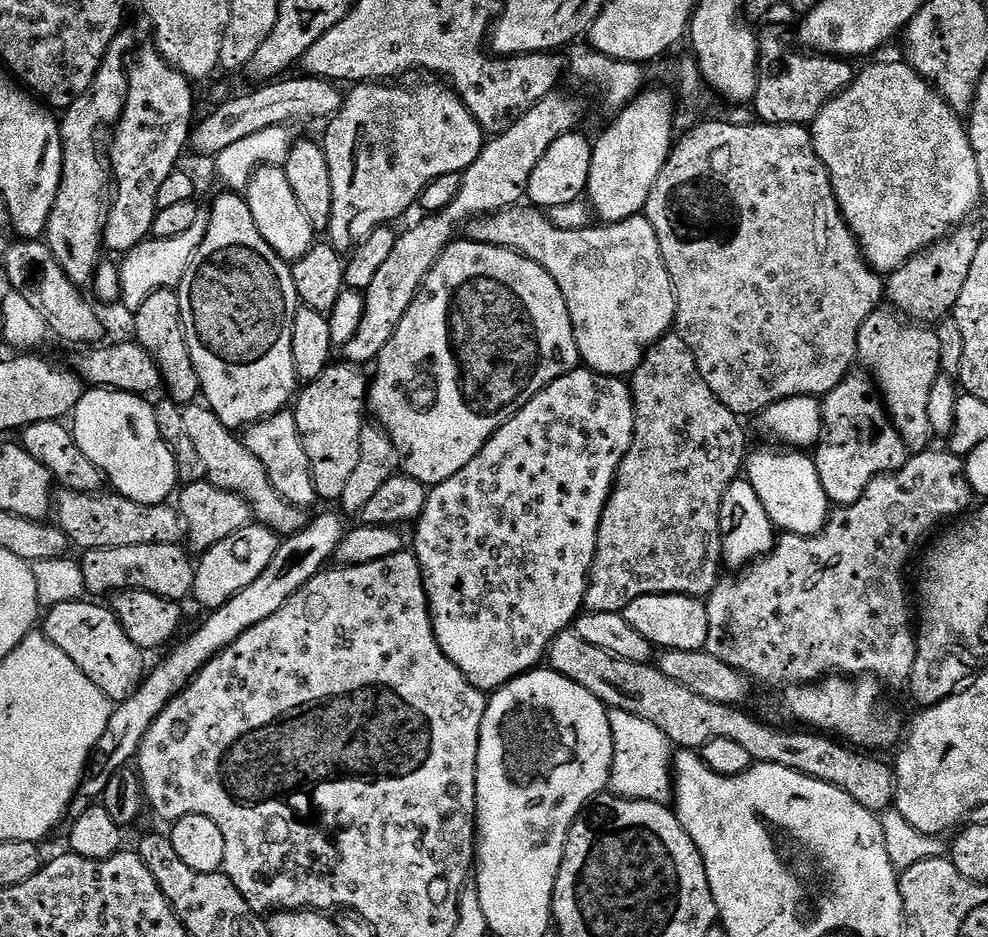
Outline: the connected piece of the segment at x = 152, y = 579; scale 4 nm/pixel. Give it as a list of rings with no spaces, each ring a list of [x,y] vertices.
[[[183,543],[89,548],[81,556],[84,557],[79,557],[78,563],[89,597],[108,598],[118,592],[153,592],[177,602],[191,597],[196,564]]]

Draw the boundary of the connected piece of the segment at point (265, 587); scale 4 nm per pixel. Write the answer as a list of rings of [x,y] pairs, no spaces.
[[[339,511],[336,512],[324,512],[313,520],[311,517],[310,522],[305,523],[301,532],[281,539],[274,558],[270,558],[270,566],[266,566],[266,570],[262,570],[262,574],[258,574],[258,578],[254,578],[254,582],[250,582],[246,590],[238,590],[238,594],[234,594],[234,598],[230,598],[226,606],[211,609],[200,626],[184,641],[181,639],[153,672],[151,669],[145,675],[140,689],[129,700],[113,707],[110,722],[107,723],[105,733],[98,740],[98,746],[94,746],[88,766],[84,769],[80,788],[72,800],[70,812],[73,817],[78,817],[88,808],[93,807],[103,797],[110,778],[114,778],[118,770],[129,767],[135,761],[142,738],[146,736],[146,730],[154,726],[158,714],[162,714],[165,706],[183,692],[184,687],[218,653],[226,650],[234,642],[238,642],[238,638],[242,638],[246,630],[258,626],[258,622],[266,622],[266,618],[278,614],[278,610],[282,610],[282,606],[286,606],[286,602],[290,602],[290,598],[294,598],[294,594],[298,594],[302,586],[310,582],[310,578],[325,571],[327,564],[324,563],[335,557],[338,542],[342,542],[346,531],[346,523],[344,524],[343,520],[345,517]]]

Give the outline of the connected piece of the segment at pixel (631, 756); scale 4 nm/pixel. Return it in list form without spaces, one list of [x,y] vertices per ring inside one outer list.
[[[611,709],[608,721],[610,734],[614,738],[612,773],[608,779],[611,795],[621,796],[623,800],[668,804],[674,796],[672,740],[666,738],[666,734],[662,734],[654,722],[646,722],[646,718],[638,718],[638,714],[630,714],[626,710]]]

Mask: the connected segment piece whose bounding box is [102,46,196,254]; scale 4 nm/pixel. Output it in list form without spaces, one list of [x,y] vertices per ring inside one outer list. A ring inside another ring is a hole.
[[[155,47],[143,48],[139,49],[138,55],[131,61],[124,113],[120,115],[120,121],[115,124],[111,133],[112,149],[109,147],[106,152],[116,197],[113,200],[111,197],[110,207],[104,217],[102,244],[107,251],[109,248],[112,252],[120,252],[119,254],[127,254],[130,249],[138,247],[143,240],[152,236],[154,218],[158,211],[158,190],[162,190],[162,182],[166,182],[166,178],[170,178],[170,174],[177,171],[179,164],[176,163],[179,162],[184,148],[186,152],[189,147],[190,137],[194,131],[192,115],[196,112],[196,96],[192,93],[193,81],[182,75],[177,68],[171,68],[160,57]]]

